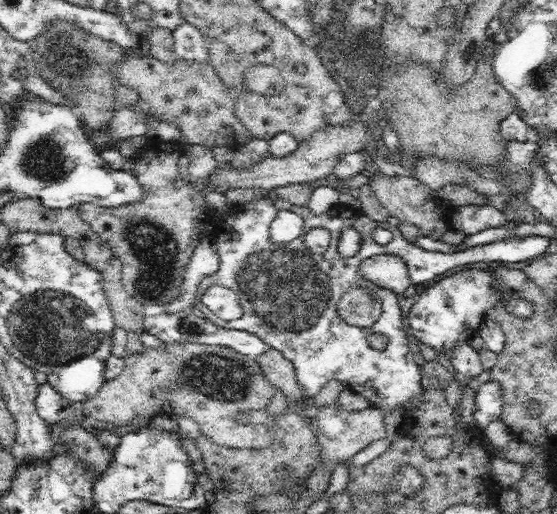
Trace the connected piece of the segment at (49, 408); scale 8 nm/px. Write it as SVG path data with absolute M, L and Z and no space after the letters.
M48 382L38 388L35 401L37 412L48 425L56 422L74 420L74 410L62 394L58 393Z

